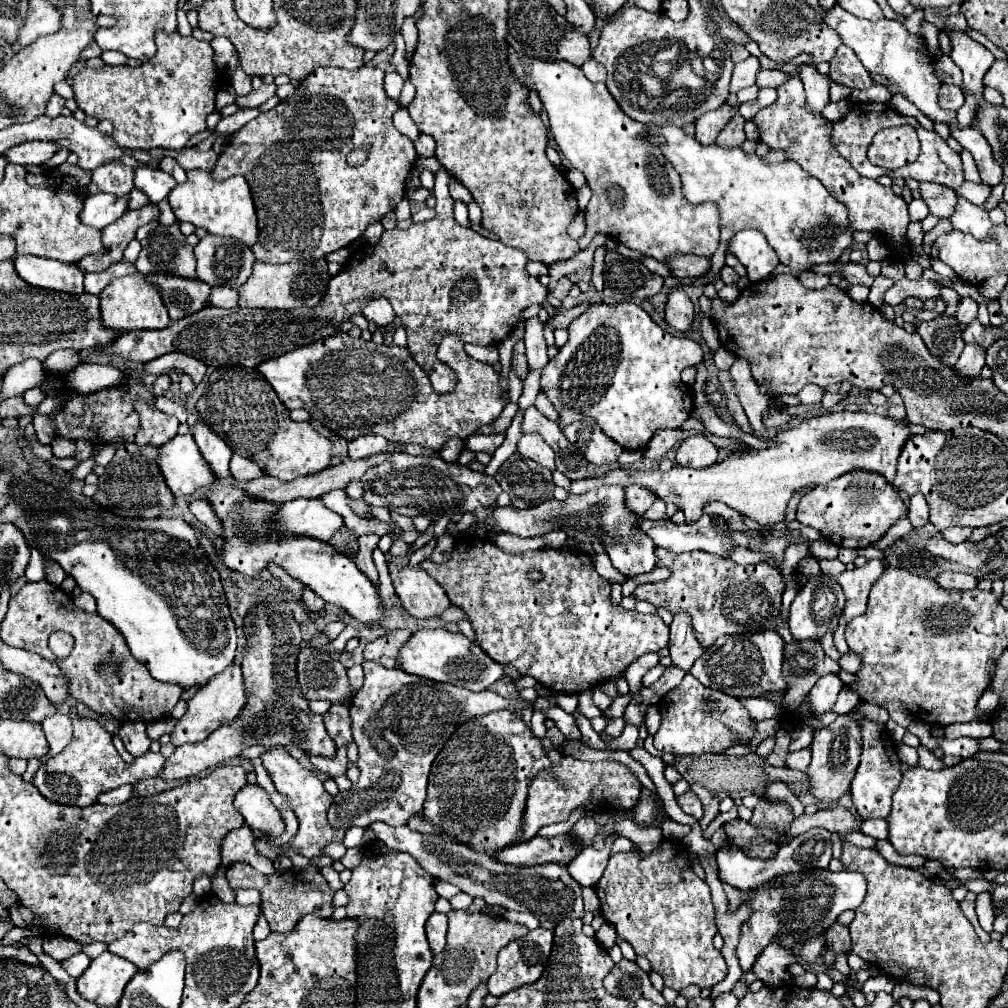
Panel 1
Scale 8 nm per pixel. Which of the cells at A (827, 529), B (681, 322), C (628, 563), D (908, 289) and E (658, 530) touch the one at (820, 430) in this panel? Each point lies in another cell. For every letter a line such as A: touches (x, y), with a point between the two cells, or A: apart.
A: touches (853, 470)
B: apart
C: touches (597, 487)
D: apart
E: touches (694, 521)

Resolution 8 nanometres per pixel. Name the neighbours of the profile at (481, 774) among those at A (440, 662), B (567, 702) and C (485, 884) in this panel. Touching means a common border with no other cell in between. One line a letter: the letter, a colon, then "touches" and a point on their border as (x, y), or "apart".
A: apart
B: apart
C: touches (472, 848)

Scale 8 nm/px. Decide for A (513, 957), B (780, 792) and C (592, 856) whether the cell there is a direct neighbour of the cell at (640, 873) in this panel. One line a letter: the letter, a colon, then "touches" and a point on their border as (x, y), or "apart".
A: apart
B: apart
C: touches (604, 869)

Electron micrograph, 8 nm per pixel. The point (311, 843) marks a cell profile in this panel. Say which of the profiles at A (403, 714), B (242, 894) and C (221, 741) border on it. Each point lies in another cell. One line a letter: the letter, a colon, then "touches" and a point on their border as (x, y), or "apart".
A: touches (329, 822)
B: apart
C: touches (275, 746)

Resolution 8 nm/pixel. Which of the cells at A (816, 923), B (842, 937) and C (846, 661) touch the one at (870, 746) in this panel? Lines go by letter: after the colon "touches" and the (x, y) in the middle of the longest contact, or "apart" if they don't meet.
A: apart
B: apart
C: apart

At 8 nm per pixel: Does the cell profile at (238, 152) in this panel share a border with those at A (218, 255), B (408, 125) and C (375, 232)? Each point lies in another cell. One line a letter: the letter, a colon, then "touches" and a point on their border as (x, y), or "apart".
A: touches (253, 253)
B: touches (398, 129)
C: touches (367, 226)

